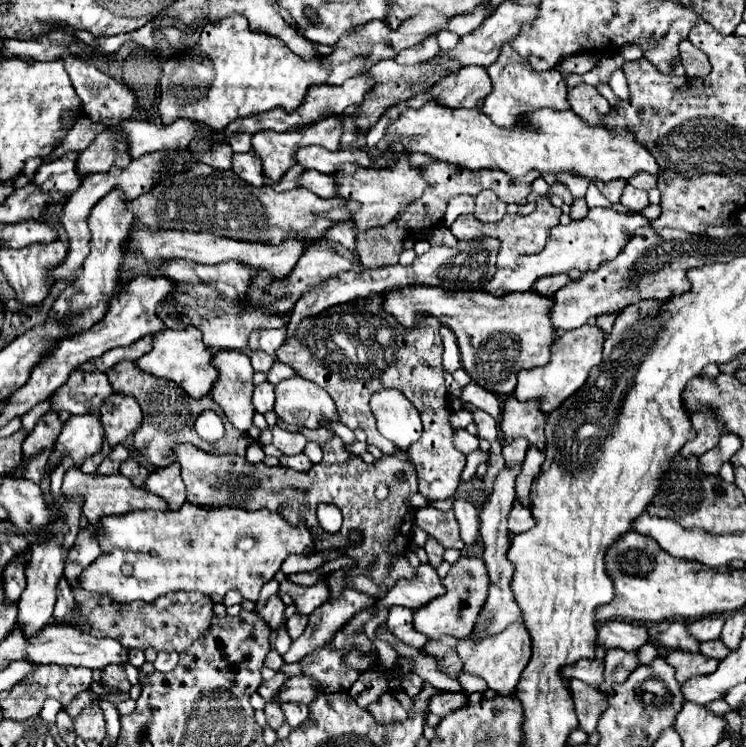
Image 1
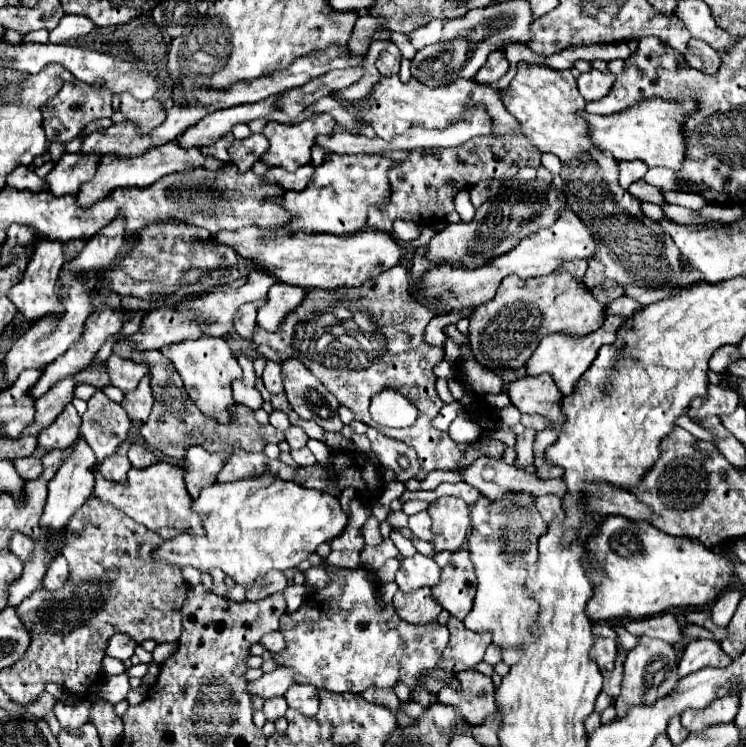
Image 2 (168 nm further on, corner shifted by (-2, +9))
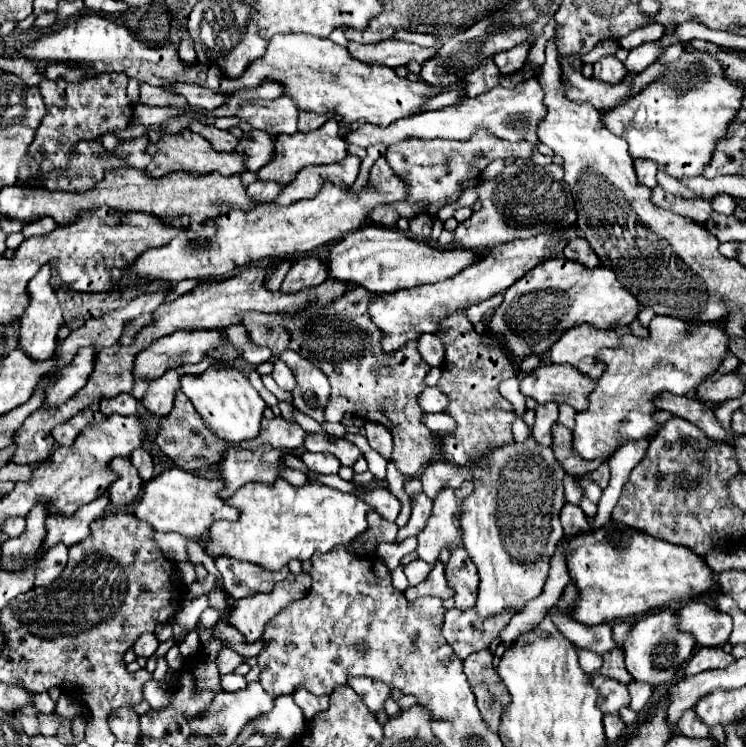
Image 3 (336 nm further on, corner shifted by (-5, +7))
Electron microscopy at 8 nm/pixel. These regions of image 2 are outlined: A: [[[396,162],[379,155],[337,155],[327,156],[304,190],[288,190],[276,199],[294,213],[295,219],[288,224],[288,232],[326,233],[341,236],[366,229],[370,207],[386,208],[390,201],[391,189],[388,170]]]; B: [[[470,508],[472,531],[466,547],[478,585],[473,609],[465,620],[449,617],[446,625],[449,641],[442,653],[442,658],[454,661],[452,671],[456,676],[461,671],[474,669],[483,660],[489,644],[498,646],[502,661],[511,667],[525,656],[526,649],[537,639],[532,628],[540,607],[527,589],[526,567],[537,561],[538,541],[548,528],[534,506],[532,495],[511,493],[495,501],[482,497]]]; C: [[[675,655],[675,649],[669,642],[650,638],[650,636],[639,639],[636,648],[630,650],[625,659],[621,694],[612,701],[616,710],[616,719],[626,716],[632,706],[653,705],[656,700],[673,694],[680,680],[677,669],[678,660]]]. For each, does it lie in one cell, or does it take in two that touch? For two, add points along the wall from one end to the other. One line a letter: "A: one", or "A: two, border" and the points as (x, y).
A: one
B: two, border (462, 620), (462, 623), (468, 629), (478, 633), (486, 632), (490, 636), (492, 643)
C: one

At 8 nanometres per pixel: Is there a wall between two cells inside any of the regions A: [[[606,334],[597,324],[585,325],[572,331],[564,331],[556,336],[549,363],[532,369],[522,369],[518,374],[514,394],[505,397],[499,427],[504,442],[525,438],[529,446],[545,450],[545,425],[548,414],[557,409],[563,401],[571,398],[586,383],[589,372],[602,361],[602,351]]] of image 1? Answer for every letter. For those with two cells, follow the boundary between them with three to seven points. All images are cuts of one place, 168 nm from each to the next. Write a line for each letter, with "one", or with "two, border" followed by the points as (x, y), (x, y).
A: two, border (514, 394), (521, 401), (537, 399), (540, 403), (540, 408), (547, 414)

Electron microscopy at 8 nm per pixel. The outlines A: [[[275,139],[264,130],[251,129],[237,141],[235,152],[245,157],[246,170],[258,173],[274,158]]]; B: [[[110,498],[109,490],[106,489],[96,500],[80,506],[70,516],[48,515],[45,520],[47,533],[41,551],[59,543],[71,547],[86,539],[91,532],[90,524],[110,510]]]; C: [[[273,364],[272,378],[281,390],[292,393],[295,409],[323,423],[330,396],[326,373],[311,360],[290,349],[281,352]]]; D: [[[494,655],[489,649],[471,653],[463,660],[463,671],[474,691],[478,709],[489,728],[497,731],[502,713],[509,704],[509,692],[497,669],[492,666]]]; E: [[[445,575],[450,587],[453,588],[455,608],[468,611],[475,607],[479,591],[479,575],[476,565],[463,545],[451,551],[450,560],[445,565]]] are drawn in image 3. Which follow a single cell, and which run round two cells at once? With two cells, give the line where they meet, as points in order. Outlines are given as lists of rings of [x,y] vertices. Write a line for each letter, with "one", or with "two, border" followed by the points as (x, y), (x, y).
A: one
B: one
C: two, border (278, 358), (289, 368), (295, 377), (296, 384), (292, 392)
D: one
E: one

